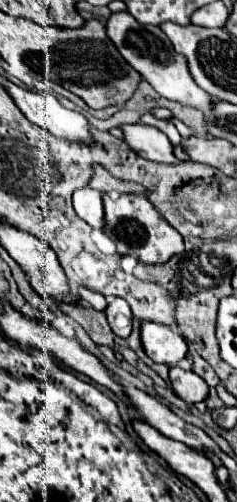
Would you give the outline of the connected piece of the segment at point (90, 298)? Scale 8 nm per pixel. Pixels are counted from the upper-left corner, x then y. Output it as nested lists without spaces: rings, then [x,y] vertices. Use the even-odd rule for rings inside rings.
[[[80,286],[78,288],[78,296],[90,306],[90,308],[94,308],[94,310],[100,310],[100,312],[104,312],[106,310],[106,306],[108,306],[108,302],[106,302],[106,298],[102,296],[102,294],[98,294],[98,292],[94,292],[94,290],[90,290],[90,288],[84,288],[84,286]]]

